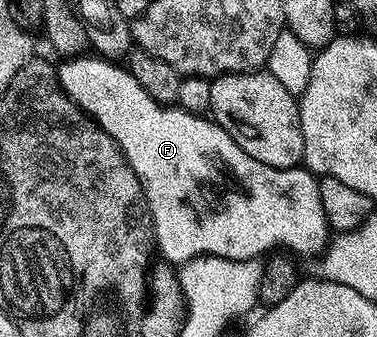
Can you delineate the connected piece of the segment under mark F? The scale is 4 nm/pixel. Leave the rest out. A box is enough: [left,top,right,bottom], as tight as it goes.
[57,56,327,264]

